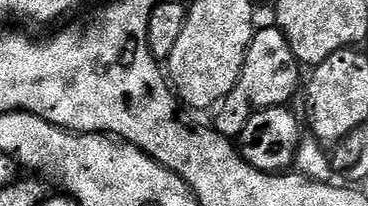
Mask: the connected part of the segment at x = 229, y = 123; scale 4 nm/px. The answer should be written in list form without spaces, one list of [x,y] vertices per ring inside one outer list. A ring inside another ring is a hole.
[[[274,24],[256,29],[253,40],[245,52],[245,60],[241,68],[239,82],[225,96],[214,111],[215,122],[213,129],[218,134],[238,139],[241,128],[249,124],[249,116],[261,112],[265,108],[288,105],[295,93],[300,93],[301,78],[299,82],[299,70],[301,63],[293,56],[293,48],[289,48],[289,40],[285,40],[282,30]]]

